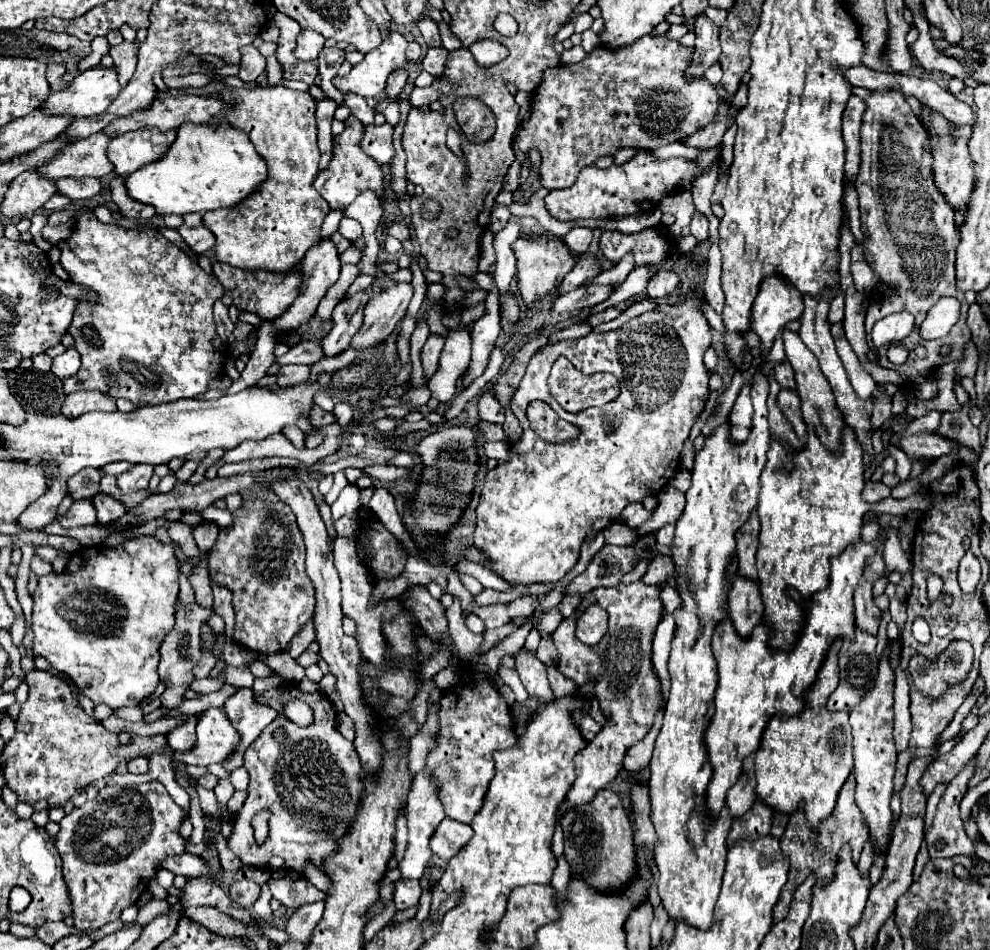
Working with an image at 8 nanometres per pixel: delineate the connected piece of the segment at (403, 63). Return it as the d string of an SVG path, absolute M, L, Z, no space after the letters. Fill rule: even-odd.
M389 30L385 34L383 44L377 50L365 54L365 58L353 66L353 70L343 78L333 78L333 84L343 92L353 92L363 98L377 96L385 90L389 74L401 68L409 68L409 60L405 58L407 40L399 30Z

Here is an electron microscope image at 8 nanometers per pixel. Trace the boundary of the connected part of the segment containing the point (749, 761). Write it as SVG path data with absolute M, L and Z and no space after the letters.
M749 756L743 762L743 774L735 782L735 786L727 792L727 808L733 818L741 818L751 810L755 800L757 800L757 796L755 796L755 768L753 768L753 756Z

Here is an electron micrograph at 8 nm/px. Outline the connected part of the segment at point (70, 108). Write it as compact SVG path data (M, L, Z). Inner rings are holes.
M93 66L85 72L81 72L79 76L75 76L75 80L61 92L51 92L47 102L45 102L45 110L49 114L55 114L55 116L75 116L75 118L81 118L81 116L93 116L93 114L101 114L109 108L109 104L117 98L117 94L121 92L121 84L119 84L119 74L115 70L115 66Z

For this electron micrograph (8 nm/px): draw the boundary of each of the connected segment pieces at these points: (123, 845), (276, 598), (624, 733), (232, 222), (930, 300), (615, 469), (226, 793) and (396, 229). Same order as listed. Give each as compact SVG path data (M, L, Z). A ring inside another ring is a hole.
M157 780L137 786L105 786L99 790L97 798L75 808L59 824L61 830L55 836L55 846L63 860L63 876L69 886L75 910L73 920L77 930L97 930L107 922L119 920L123 908L133 906L137 898L147 890L149 880L159 872L167 858L185 852L185 838L179 834L181 822L187 812L173 802L165 786Z
M259 486L243 492L243 506L233 516L233 524L219 530L219 538L209 552L209 570L219 574L223 580L221 584L233 590L233 608L237 614L233 640L257 654L283 652L303 624L313 618L315 610L315 588L305 574L303 534L291 506L281 502L271 490L261 490Z
M643 580L619 588L595 588L595 604L609 612L609 630L601 638L601 642L595 646L587 646L577 640L577 610L569 618L563 618L563 622L551 634L551 640L559 652L559 672L565 678L571 678L577 686L593 684L595 696L605 714L603 728L575 756L577 778L569 788L567 804L561 804L559 818L569 806L587 804L591 798L595 798L597 790L605 788L613 778L617 778L623 768L623 758L627 750L647 736L653 726L655 714L661 712L661 680L655 672L655 664L651 662L655 630L665 614L659 594L661 586L647 586Z
M269 86L269 88L257 88L257 90L233 88L233 90L223 90L221 98L225 102L231 102L233 108L225 116L221 114L213 118L211 124L213 126L231 124L233 128L239 128L239 130L245 130L245 126L249 126L247 136L253 142L255 150L265 158L269 168L269 178L261 186L261 190L245 198L245 202L231 208L223 208L223 210L211 210L203 216L203 226L207 226L217 238L215 256L219 262L227 262L231 266L245 268L245 270L271 270L277 274L293 272L303 262L305 252L323 240L321 224L325 216L331 212L329 202L325 202L325 198L313 188L313 180L319 172L319 160L321 160L321 152L317 150L315 102L309 92L299 92L285 86Z
M893 90L893 94L873 92L867 98L867 110L861 128L861 170L855 188L859 194L867 260L883 284L897 288L893 296L871 298L865 318L867 342L871 348L875 348L871 340L871 328L877 320L889 316L891 312L909 310L915 316L915 330L903 340L903 344L909 348L907 362L899 366L889 362L889 344L877 348L877 352L881 366L893 368L903 376L901 388L915 390L915 386L929 378L937 366L963 358L963 350L971 340L971 332L967 328L969 304L955 282L955 248L959 242L959 232L955 230L953 208L935 186L929 134L913 114L907 100L897 94L897 90ZM943 296L953 296L961 302L961 318L945 338L925 342L919 336L919 326L925 320L927 310ZM917 344L927 346L927 358L921 360L915 356L913 348ZM943 346L951 348L947 356L941 356Z
M705 274L699 276L699 284L693 288L693 296L687 298L683 304L679 306L669 306L669 304L661 304L659 310L655 312L645 312L633 320L629 320L627 324L623 324L619 330L613 330L613 332L605 332L605 334L597 334L597 332L591 332L587 334L585 338L579 338L579 340L563 340L563 342L557 342L553 346L547 346L541 354L535 354L527 366L527 372L519 384L519 388L515 390L515 394L511 396L509 400L509 406L513 410L513 414L517 416L519 420L519 426L523 428L523 434L519 440L515 440L513 444L509 444L509 460L507 462L499 462L493 470L489 470L485 474L485 480L483 480L483 488L481 488L481 496L479 496L479 506L477 506L477 528L475 528L475 546L481 548L493 562L493 570L503 576L507 582L511 584L531 584L531 582L543 582L543 584L549 584L549 582L559 582L579 560L579 548L581 548L581 542L595 532L603 530L609 526L611 520L615 520L621 510L631 504L631 502L641 502L645 496L655 496L659 494L669 478L673 476L673 472L677 470L679 466L679 454L681 454L681 448L683 448L683 442L689 438L689 432L691 432L691 426L695 424L697 416L701 414L701 410L705 408L705 402L709 400L709 370L705 368L703 364L703 354L705 350L711 346L711 326L705 318L705 314L701 312L701 306L707 304L707 298L705 298L705 290L703 290L703 282L705 282ZM557 356L567 356L573 366L583 372L583 374L595 374L595 372L613 372L619 382L621 382L621 394L617 400L613 400L611 404L605 404L601 408L587 408L583 412L577 412L577 414L569 414L561 408L561 404L553 398L553 394L549 394L549 384L547 384L547 378L549 378L549 372L551 372L551 366L555 362ZM531 400L543 400L547 402L557 414L559 418L565 418L567 422L571 424L577 424L581 428L581 436L575 438L573 442L565 442L565 444L549 444L545 440L541 440L531 428L529 428L529 420L525 416L525 410L527 410L527 404Z
M229 778L219 780L219 784L215 786L215 794L217 794L217 800L221 804L227 804L227 800L233 796L233 792L235 792L235 788L233 788L233 784L231 784Z
M393 222L393 224L387 228L387 232L389 232L391 236L395 236L397 240L401 240L401 242L405 242L405 240L409 240L409 238L411 238L409 226L407 226L407 224L403 224L403 222Z

